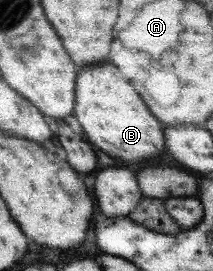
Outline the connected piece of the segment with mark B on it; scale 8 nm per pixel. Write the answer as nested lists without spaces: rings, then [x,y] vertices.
[[[110,62],[78,69],[73,117],[81,125],[88,143],[94,144],[108,156],[122,160],[125,165],[156,162],[164,152],[165,138],[158,120],[146,112],[140,96]]]

